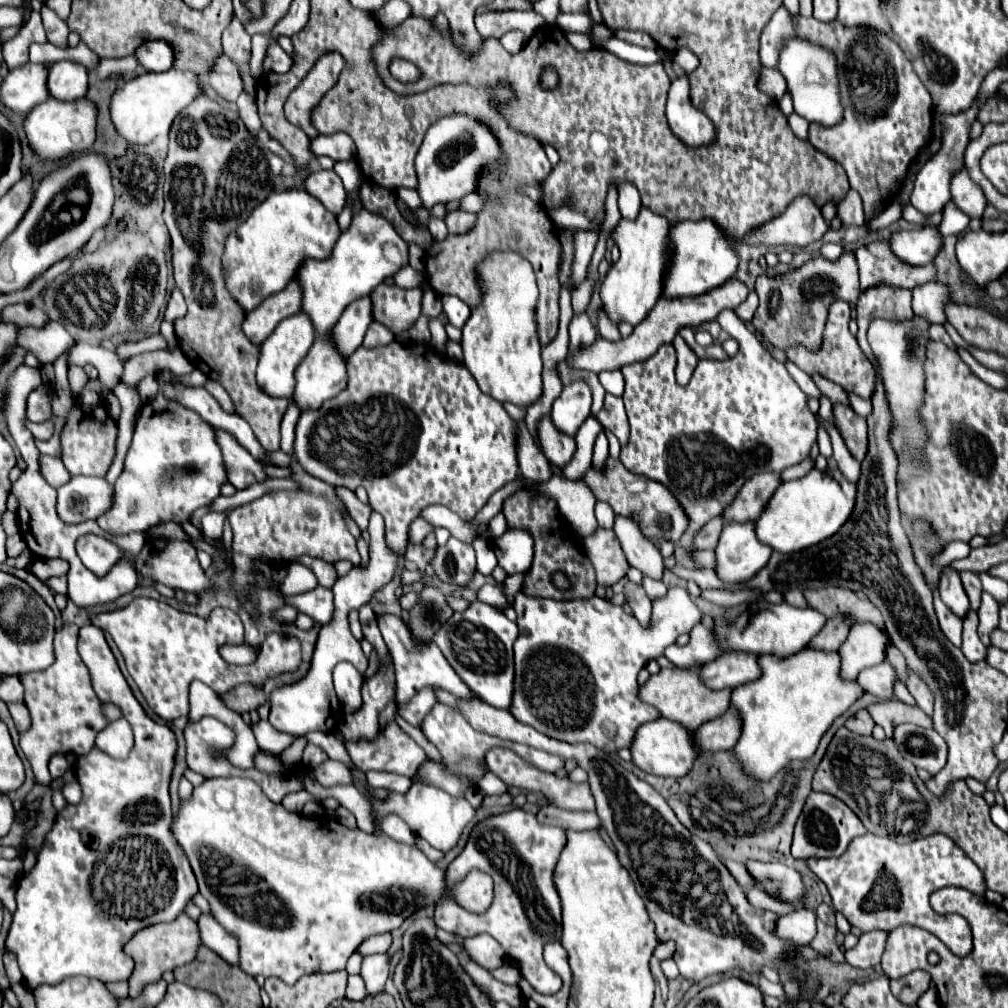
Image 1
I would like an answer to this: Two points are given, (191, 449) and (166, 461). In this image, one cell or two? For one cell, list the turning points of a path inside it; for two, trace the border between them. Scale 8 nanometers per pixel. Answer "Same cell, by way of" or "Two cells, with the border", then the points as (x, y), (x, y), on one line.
Same cell, by way of (192, 450)

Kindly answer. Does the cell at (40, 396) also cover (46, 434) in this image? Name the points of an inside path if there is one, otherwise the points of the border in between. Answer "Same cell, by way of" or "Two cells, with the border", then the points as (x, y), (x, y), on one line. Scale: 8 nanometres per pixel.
Two cells, with the border (27, 419), (30, 420), (30, 422), (34, 423), (43, 423), (44, 421), (51, 419)

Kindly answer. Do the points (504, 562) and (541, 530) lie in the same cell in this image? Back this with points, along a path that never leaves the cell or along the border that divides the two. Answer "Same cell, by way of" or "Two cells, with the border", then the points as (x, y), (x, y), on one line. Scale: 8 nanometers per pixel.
Two cells, with the border (508, 529), (527, 529), (527, 531), (532, 535), (534, 547), (533, 560), (530, 569), (526, 573)

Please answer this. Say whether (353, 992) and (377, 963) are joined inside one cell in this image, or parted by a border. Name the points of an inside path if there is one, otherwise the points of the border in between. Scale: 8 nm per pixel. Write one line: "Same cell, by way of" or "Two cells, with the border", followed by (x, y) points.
Two cells, with the border (359, 975), (362, 975), (362, 978), (366, 983), (366, 988), (369, 995)

